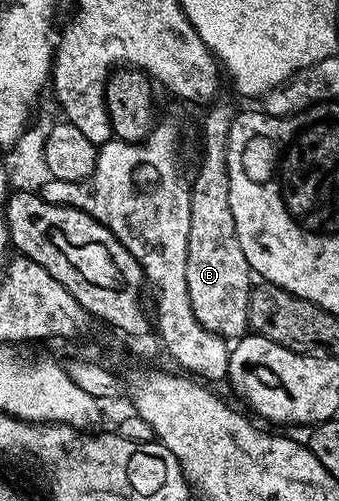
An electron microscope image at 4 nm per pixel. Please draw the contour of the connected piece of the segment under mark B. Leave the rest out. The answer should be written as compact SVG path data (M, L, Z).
M217 101L208 108L209 111L205 115L205 120L201 123L201 143L205 146L205 152L201 155L201 168L197 171L197 176L192 176L191 186L189 189L189 200L191 201L191 233L187 237L187 297L191 297L191 313L195 313L195 321L199 321L199 325L203 325L203 329L207 329L211 333L215 333L219 338L226 341L236 341L250 330L249 314L247 313L247 305L249 304L249 292L251 290L251 272L249 270L249 259L243 257L243 245L239 245L239 237L235 233L235 217L231 217L231 181L229 180L229 170L227 169L227 161L225 160L225 146L227 145L227 137L231 133L231 125L233 124L233 116L235 108L229 103L221 103Z

